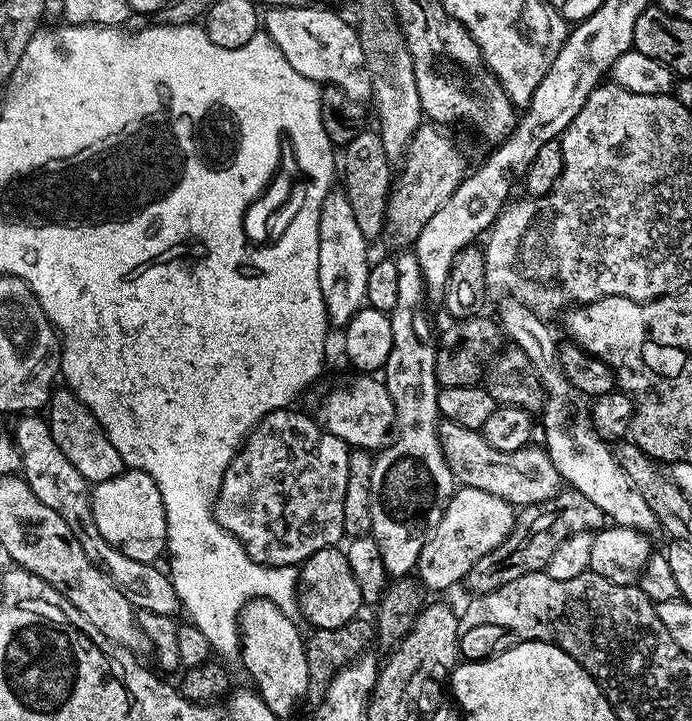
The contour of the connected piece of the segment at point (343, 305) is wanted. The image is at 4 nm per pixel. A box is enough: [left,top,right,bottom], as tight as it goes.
[318,190,370,326]

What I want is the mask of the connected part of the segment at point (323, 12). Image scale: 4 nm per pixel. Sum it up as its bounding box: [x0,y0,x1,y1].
[262,8,372,102]

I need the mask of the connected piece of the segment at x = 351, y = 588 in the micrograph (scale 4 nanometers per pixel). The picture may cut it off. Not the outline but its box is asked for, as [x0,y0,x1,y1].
[298,547,362,629]

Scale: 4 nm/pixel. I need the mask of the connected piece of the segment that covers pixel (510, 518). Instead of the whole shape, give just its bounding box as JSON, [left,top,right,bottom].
[414,486,518,594]

